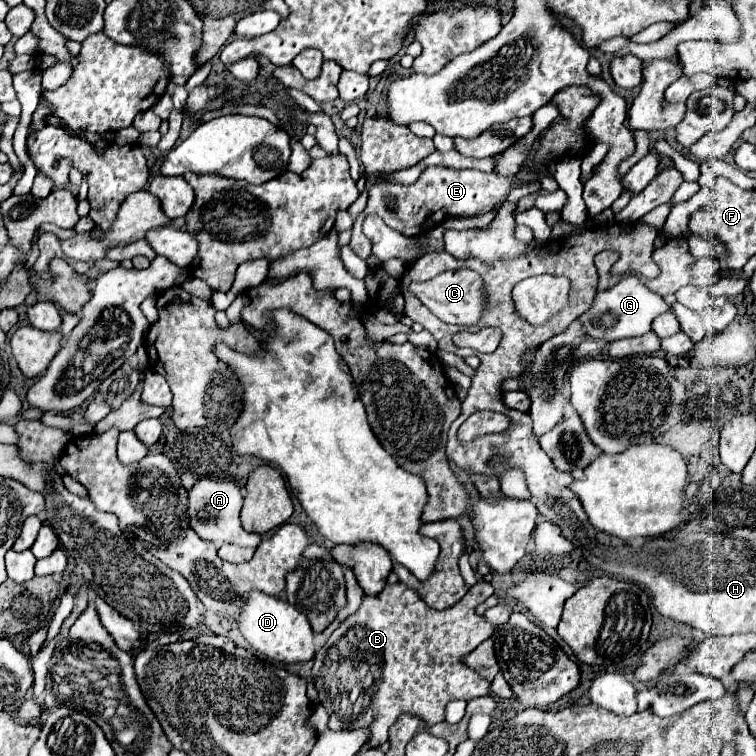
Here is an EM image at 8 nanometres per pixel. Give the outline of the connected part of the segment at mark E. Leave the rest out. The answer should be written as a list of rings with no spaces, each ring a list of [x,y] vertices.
[[[429,167],[413,185],[375,185],[369,191],[367,207],[365,211],[355,219],[353,223],[353,237],[351,237],[351,249],[357,257],[367,259],[369,255],[369,239],[363,235],[361,225],[367,215],[379,215],[385,225],[391,229],[403,233],[405,237],[423,235],[423,227],[431,223],[431,215],[441,211],[443,215],[465,215],[465,217],[477,217],[493,211],[511,189],[519,189],[527,183],[519,181],[515,177],[503,177],[497,173],[481,173],[481,171],[455,171],[455,169],[443,169],[443,167]]]

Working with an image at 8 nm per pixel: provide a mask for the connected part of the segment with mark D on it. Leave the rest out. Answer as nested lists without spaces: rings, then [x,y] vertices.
[[[253,591],[239,617],[241,617],[239,629],[241,629],[243,637],[247,639],[247,643],[255,651],[269,657],[271,661],[291,665],[291,663],[307,663],[313,659],[313,655],[317,651],[317,647],[313,643],[315,633],[313,633],[307,617],[303,617],[303,613],[299,613],[287,601],[281,601],[281,599],[275,599],[271,595]]]

